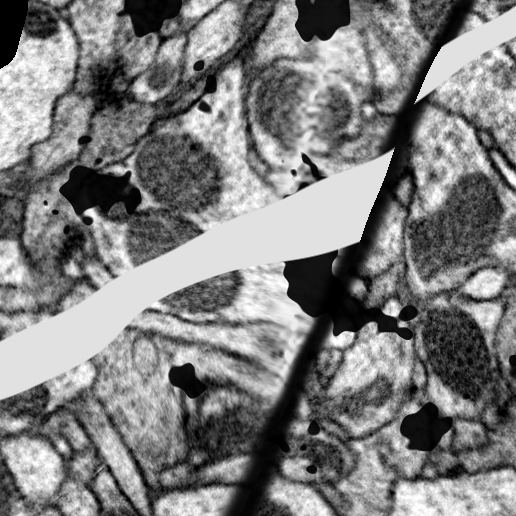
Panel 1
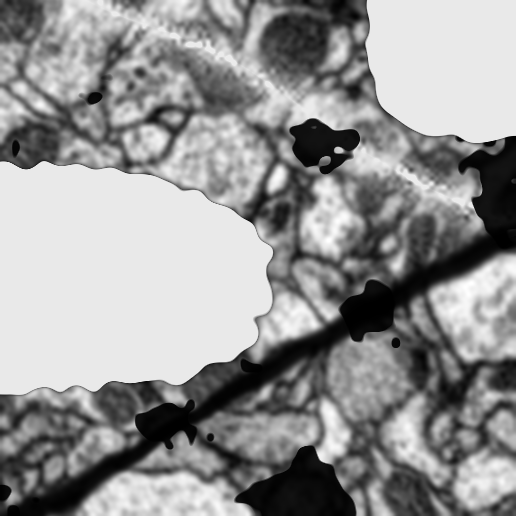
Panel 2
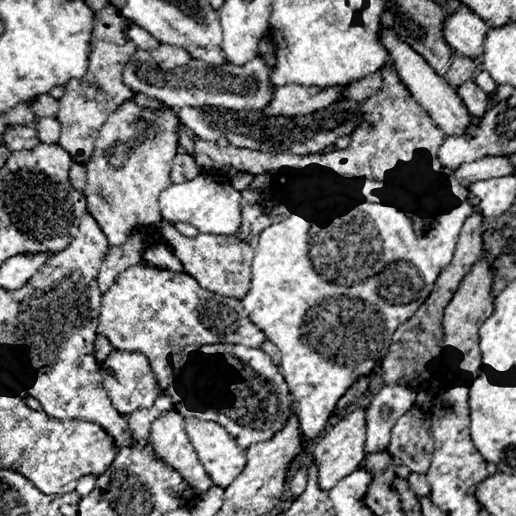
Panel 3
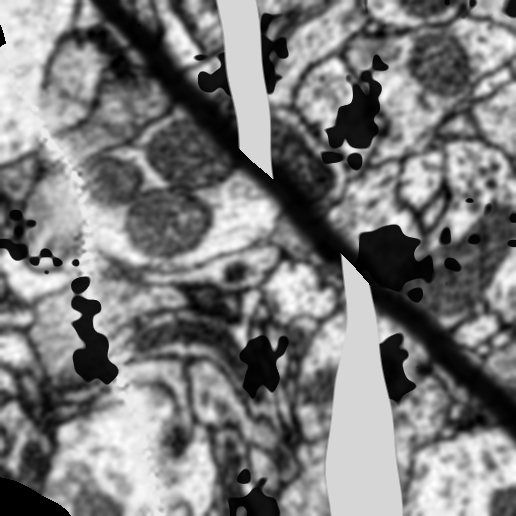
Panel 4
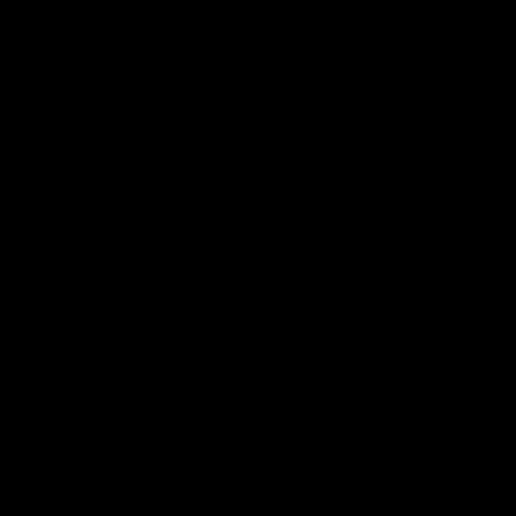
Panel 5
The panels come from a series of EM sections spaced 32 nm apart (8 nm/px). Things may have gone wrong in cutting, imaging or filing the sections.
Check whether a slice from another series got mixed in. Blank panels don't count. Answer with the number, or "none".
none

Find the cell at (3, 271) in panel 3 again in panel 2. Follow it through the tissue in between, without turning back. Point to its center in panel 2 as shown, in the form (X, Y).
(228, 15)

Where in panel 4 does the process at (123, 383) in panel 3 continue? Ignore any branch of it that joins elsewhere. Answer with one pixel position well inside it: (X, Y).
(422, 172)

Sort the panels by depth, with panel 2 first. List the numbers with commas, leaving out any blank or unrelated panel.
2, 4, 1, 3

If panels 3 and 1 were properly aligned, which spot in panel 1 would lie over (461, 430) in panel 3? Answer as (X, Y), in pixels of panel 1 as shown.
(89, 53)

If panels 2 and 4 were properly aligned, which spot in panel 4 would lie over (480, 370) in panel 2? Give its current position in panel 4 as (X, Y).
(46, 439)

